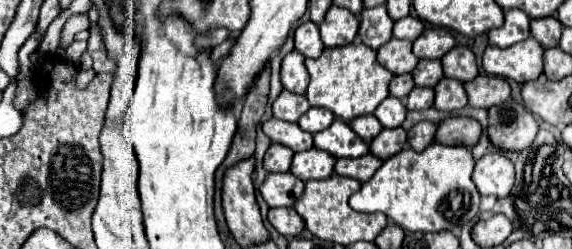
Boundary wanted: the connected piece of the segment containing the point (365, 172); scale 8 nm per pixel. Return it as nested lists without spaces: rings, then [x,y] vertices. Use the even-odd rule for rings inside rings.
[[[365,154],[359,158],[339,158],[335,164],[335,172],[341,176],[355,178],[359,182],[367,182],[381,164],[383,160],[379,160],[373,154]]]

